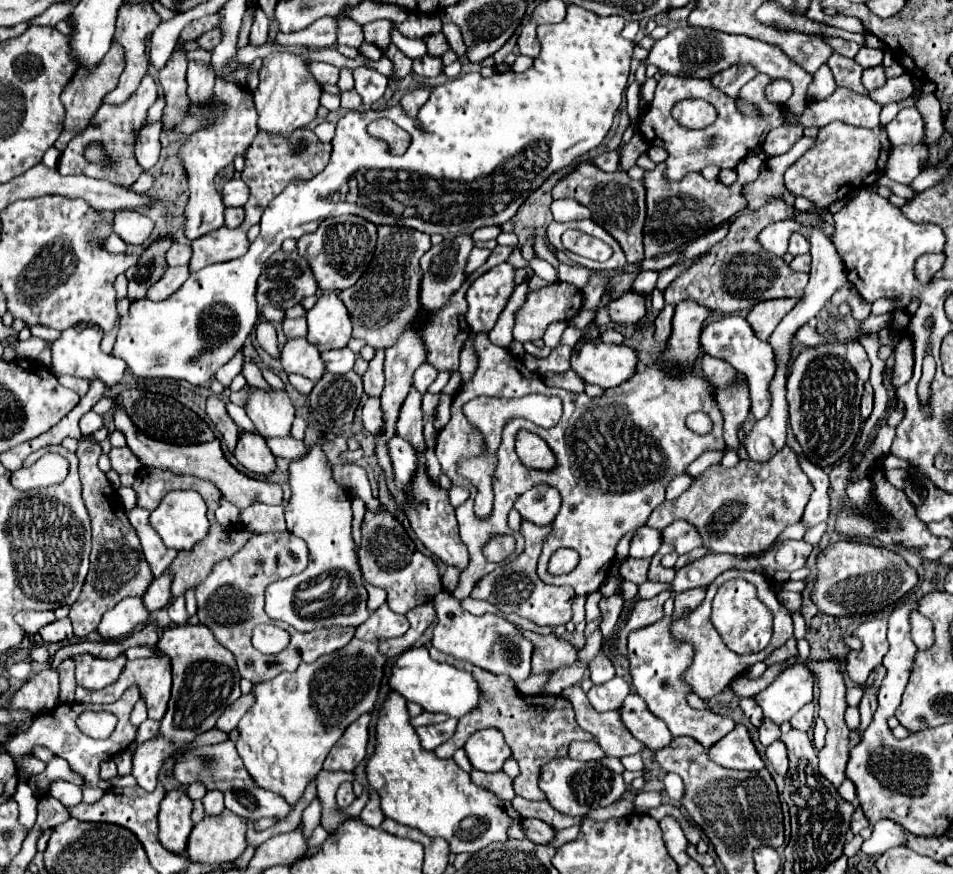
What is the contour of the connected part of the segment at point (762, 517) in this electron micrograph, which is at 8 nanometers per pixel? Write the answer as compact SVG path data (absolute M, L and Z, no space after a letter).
M785 446L765 464L759 464L753 460L741 460L733 468L723 468L721 464L709 466L701 476L697 476L693 480L693 484L679 498L671 500L671 502L667 500L659 508L655 508L647 520L647 526L663 530L665 526L669 526L675 520L691 520L691 524L695 524L699 528L699 532L703 536L703 546L707 550L725 552L725 554L733 554L733 556L747 556L747 554L765 550L771 542L775 542L775 538L787 526L797 524L803 516L803 510L809 502L811 492L813 492L813 486L811 486L809 478L803 474L795 452L789 446Z

